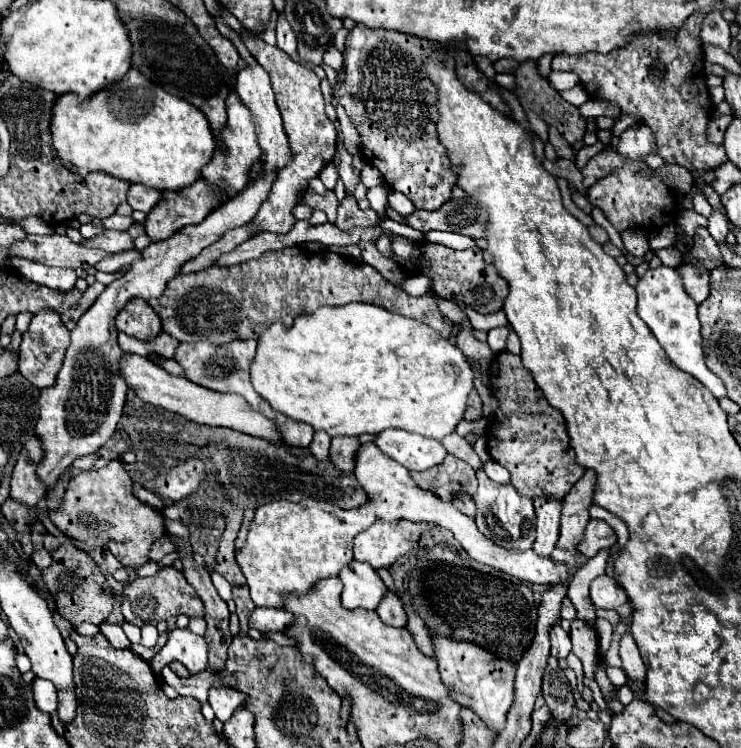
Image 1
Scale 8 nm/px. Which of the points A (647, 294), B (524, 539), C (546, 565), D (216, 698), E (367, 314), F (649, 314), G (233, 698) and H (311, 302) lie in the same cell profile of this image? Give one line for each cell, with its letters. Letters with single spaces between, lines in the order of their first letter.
A F
B
C
D G
E
H

